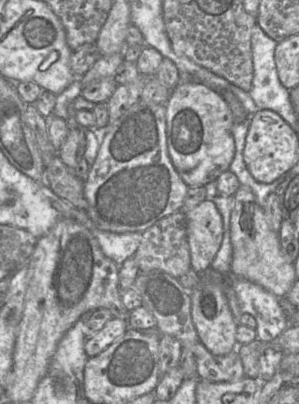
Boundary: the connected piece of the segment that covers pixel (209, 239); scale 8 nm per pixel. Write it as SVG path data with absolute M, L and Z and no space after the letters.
M211 199L184 211L191 268L196 272L208 269L223 239L223 221Z

